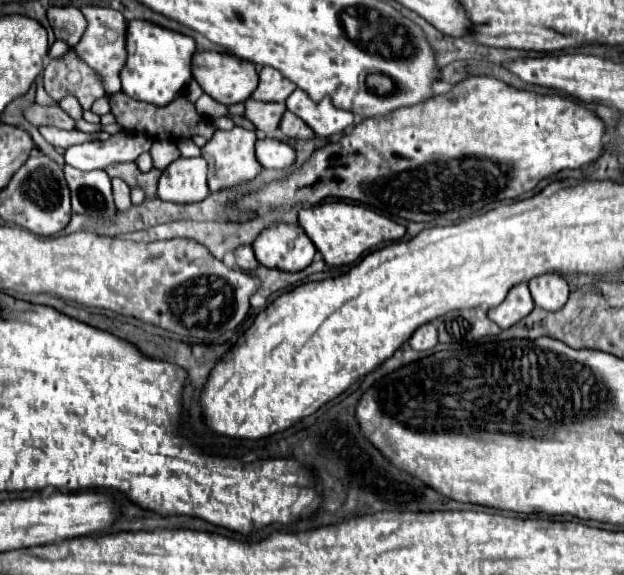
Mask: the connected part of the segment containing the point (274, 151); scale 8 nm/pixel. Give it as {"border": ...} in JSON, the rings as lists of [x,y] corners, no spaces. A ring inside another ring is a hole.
{"border":[[[277,139],[257,141],[255,151],[257,151],[257,161],[265,169],[285,169],[295,161],[295,151],[287,143]]]}

